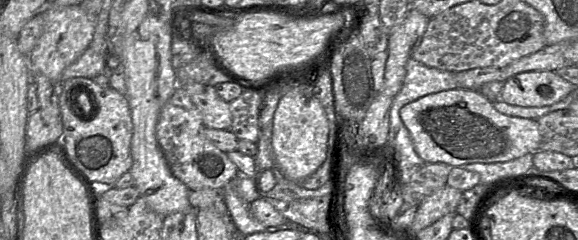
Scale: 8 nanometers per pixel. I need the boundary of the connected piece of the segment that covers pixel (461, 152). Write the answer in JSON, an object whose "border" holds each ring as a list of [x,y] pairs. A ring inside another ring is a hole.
{"border":[[[457,88],[423,96],[403,106],[400,117],[411,136],[416,152],[428,163],[443,162],[451,166],[490,164],[507,162],[540,150],[541,133],[536,120],[498,112],[492,102],[477,89]]]}

